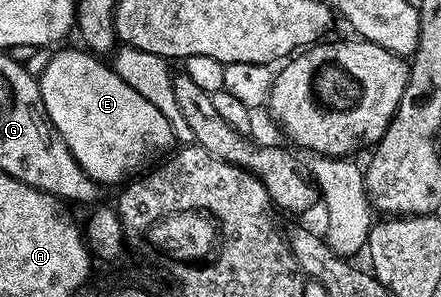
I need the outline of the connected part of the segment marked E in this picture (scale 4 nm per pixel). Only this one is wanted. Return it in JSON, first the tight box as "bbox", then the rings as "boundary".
{"bbox":[39,47,174,186],"boundary":[[[80,47],[64,48],[50,55],[39,72],[45,116],[89,177],[101,186],[120,185],[174,147],[171,122],[143,94],[131,90],[104,59]]]}

